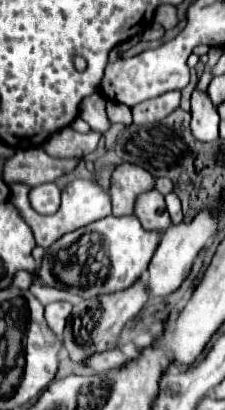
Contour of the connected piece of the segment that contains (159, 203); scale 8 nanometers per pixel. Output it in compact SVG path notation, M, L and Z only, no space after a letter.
M148 190L136 198L134 214L146 230L166 230L172 222L166 212L164 196L156 190Z

